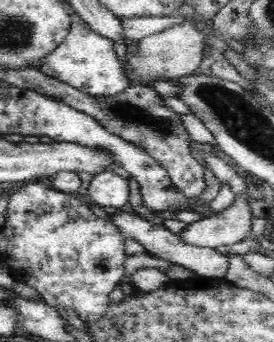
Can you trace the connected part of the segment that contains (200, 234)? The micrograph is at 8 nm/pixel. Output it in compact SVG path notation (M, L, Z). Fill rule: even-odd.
M234 195L233 198L233 203L226 209L185 224L185 230L177 235L185 243L212 249L239 242L250 236L254 216L249 199L243 195Z

